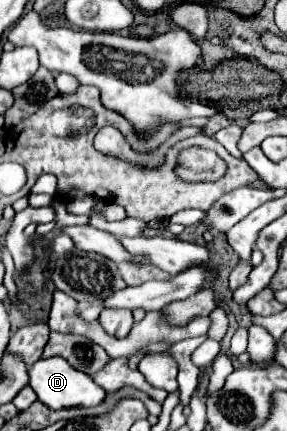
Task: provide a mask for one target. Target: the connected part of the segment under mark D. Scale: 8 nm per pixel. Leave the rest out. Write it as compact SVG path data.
M53 356L53 358L47 358L47 360L37 360L37 364L33 364L29 368L29 384L31 388L35 390L37 398L53 408L53 410L63 410L63 408L93 408L93 406L99 406L107 392L95 384L95 380L81 372L81 370L75 370L65 358L61 356Z

